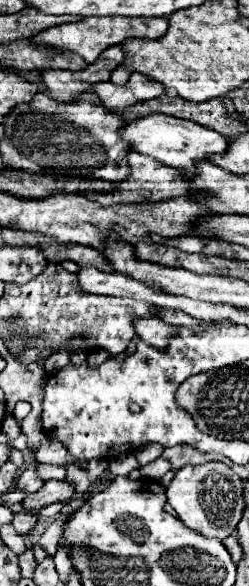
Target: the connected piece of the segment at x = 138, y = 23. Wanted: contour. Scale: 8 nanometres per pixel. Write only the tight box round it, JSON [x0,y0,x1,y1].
[31,17,167,63]

